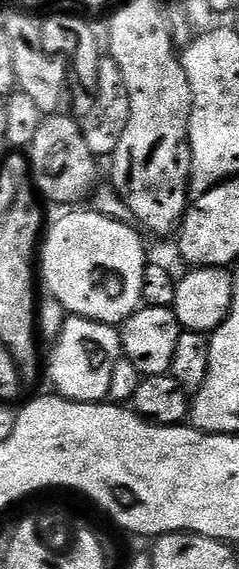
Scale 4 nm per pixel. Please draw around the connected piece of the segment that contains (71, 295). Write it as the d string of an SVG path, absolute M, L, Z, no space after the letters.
M80 210L65 211L68 213L61 220L54 221L52 229L49 232L47 229L43 237L38 252L38 272L44 275L47 295L56 298L72 316L85 316L87 320L96 320L100 324L123 325L142 304L145 237L133 225L123 224L110 216L103 216L93 210L76 211Z

